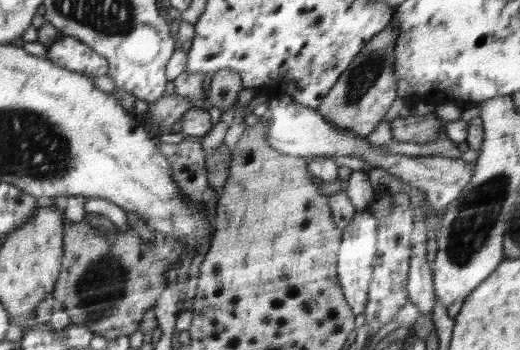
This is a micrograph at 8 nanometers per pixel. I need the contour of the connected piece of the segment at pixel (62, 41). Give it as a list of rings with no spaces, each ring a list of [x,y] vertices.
[[[61,35],[47,46],[47,60],[70,71],[84,73],[89,77],[103,76],[109,70],[107,59],[97,54],[83,41]]]

